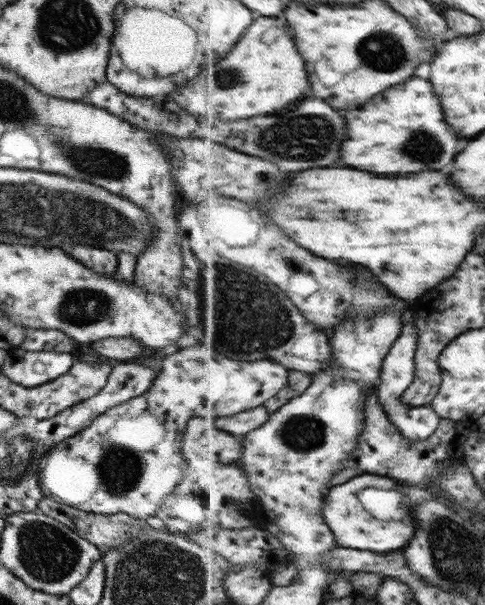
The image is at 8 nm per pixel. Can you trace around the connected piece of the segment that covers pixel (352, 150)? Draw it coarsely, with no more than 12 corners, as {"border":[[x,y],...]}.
{"border":[[433,83],[345,110],[345,166],[443,170],[469,144]]}

